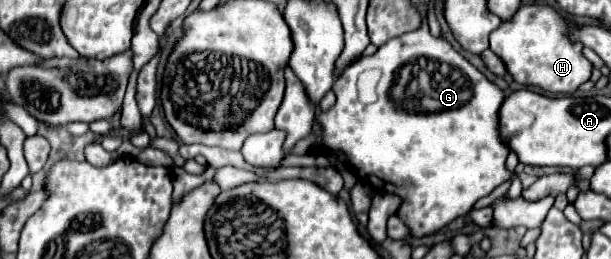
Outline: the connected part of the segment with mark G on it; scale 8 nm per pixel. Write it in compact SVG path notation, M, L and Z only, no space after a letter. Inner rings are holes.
M426 18L422 20L420 28L388 40L378 48L376 54L362 56L358 62L348 66L344 74L334 82L332 90L336 94L336 104L316 116L316 122L320 124L320 138L310 132L288 152L284 150L284 130L274 128L270 132L252 134L242 146L244 160L252 166L280 168L288 154L304 156L310 154L314 146L318 146L322 152L344 154L360 180L366 180L378 192L400 196L402 204L396 214L406 220L412 238L430 236L452 220L466 216L480 198L488 196L496 186L512 176L506 170L506 158L510 150L498 132L498 110L504 102L502 90L492 84L480 70L476 70L466 58L462 58L446 40L432 36ZM370 68L380 68L382 72L382 78L376 86L378 100L372 104L362 104L358 100L356 82L358 76Z

